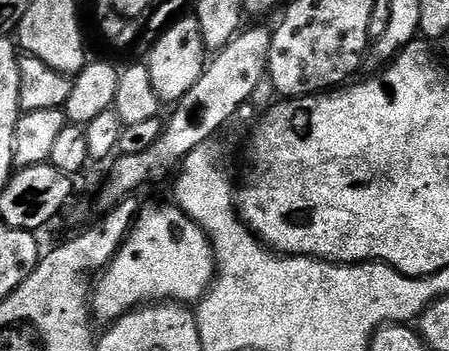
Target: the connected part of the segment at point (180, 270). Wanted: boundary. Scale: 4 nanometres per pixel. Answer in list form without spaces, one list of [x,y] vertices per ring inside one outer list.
[[[176,205],[149,207],[138,214],[117,255],[91,291],[94,316],[116,321],[154,301],[193,305],[205,298],[213,281],[213,247],[200,225],[191,221]]]

